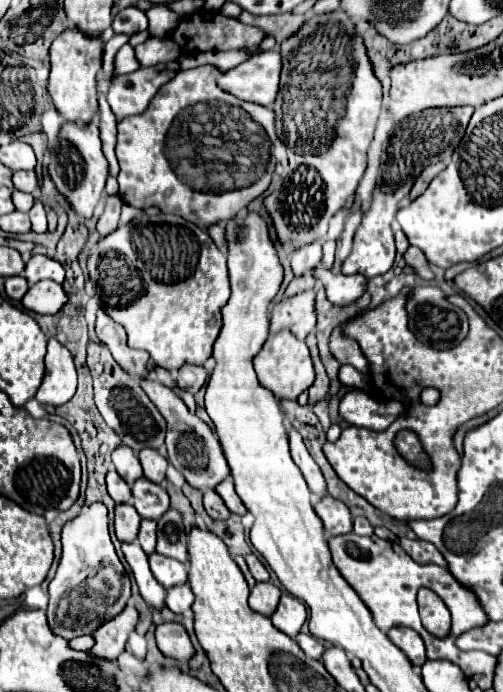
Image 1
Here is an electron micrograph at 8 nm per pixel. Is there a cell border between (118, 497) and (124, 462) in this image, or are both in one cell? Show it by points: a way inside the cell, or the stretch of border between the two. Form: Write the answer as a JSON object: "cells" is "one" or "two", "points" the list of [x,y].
{"cells":"two","points":[[113,469],[117,470],[117,473],[120,476],[122,476],[122,478],[127,482],[127,485],[129,485],[130,488],[132,488]]}

